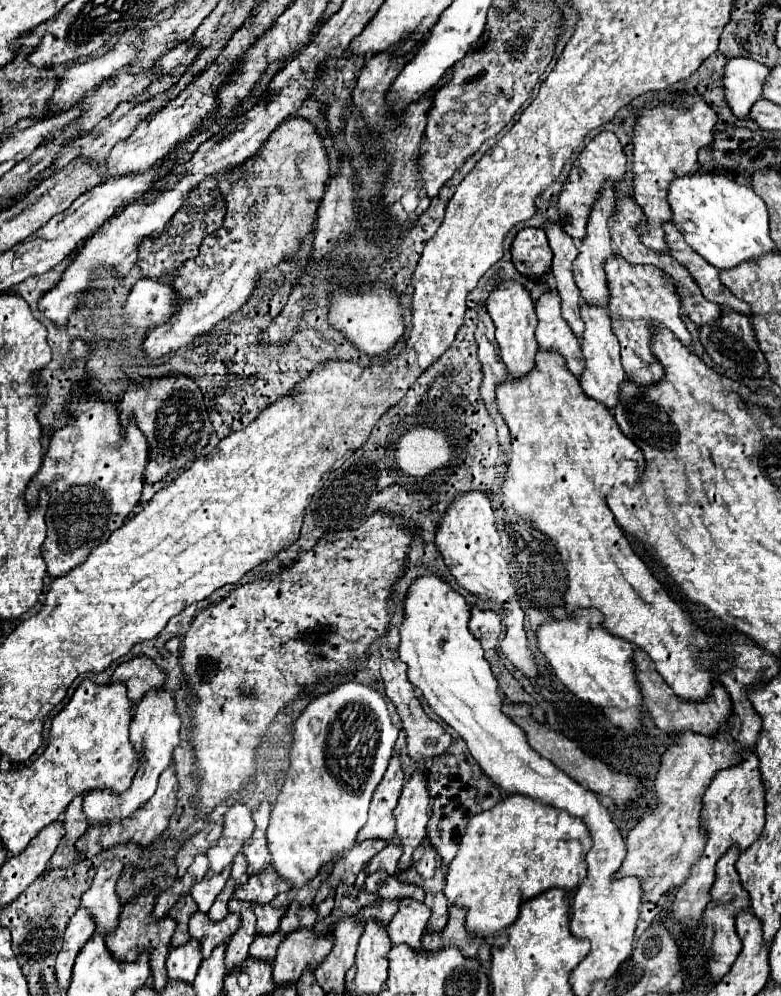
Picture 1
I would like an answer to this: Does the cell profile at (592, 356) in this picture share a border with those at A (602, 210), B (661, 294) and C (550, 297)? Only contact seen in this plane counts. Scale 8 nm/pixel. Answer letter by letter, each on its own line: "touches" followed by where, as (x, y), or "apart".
A: touches (594, 304)
B: touches (617, 341)
C: touches (583, 359)

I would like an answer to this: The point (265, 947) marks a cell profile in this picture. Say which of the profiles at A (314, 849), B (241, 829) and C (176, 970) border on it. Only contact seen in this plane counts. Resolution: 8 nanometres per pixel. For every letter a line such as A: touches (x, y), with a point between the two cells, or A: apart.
A: apart
B: apart
C: apart

